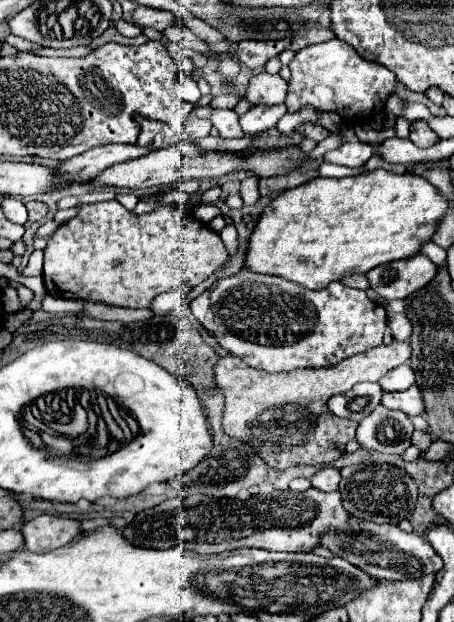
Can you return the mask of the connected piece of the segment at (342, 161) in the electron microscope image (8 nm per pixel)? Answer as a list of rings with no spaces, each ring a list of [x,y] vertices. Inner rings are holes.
[[[343,126],[341,132],[345,136],[343,146],[337,148],[337,150],[327,152],[323,156],[323,160],[339,164],[339,166],[347,166],[347,168],[359,168],[359,166],[363,166],[373,156],[373,148],[369,144],[361,142],[349,126]]]

